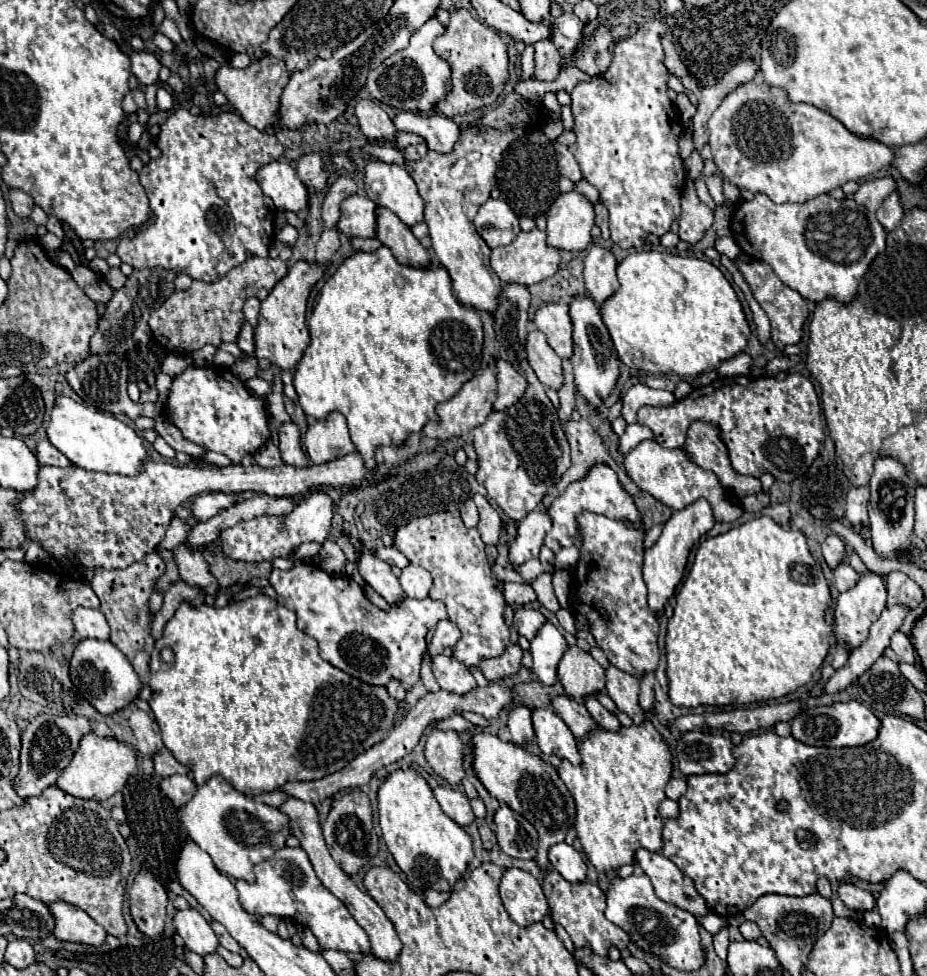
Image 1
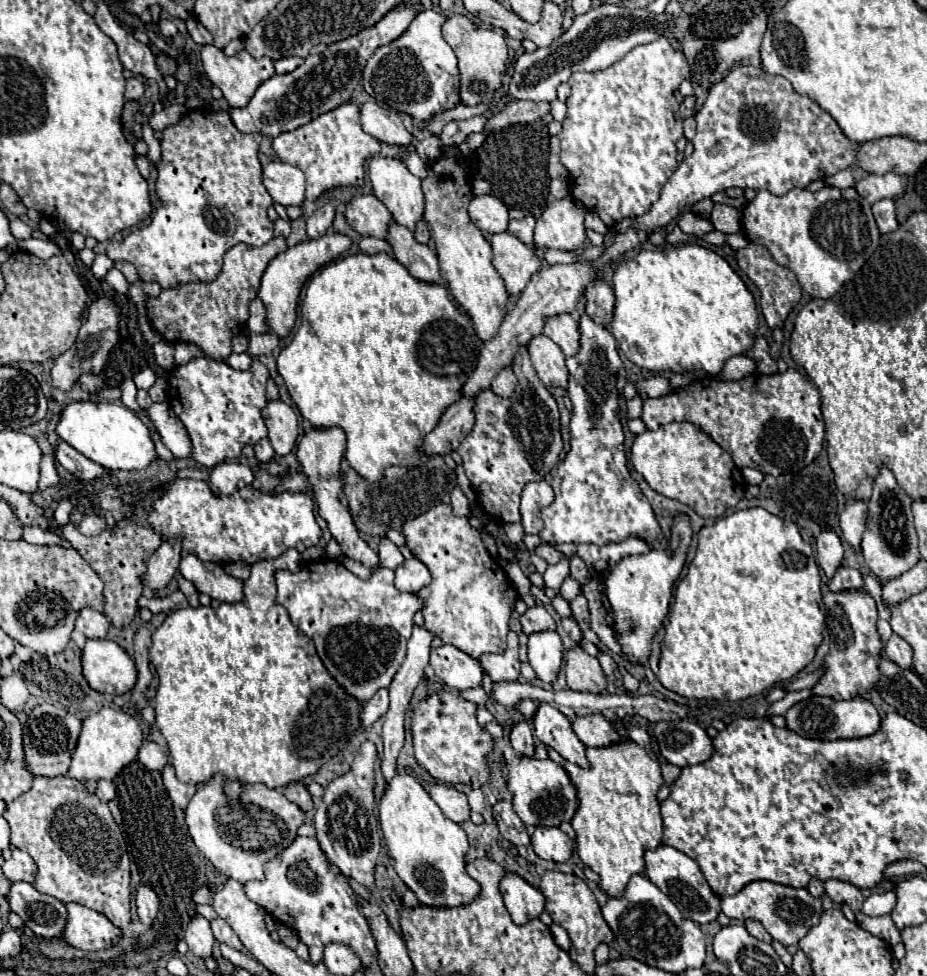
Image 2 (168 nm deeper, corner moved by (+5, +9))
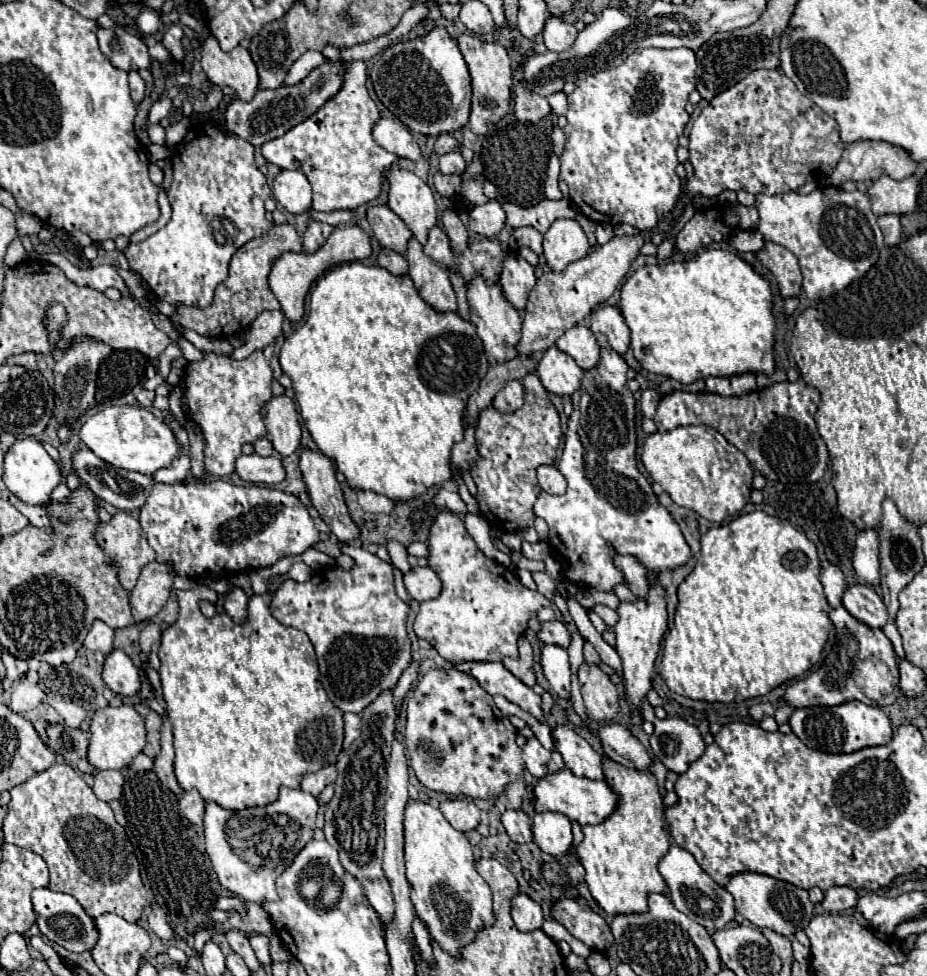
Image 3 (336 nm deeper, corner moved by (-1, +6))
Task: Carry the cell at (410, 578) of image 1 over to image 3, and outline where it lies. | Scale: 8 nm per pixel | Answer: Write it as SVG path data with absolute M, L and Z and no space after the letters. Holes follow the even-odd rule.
M415 566L403 576L405 588L417 602L437 598L441 592L441 580L429 566Z

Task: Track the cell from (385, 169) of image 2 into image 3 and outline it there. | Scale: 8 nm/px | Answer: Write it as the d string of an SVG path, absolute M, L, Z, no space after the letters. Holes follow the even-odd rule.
M393 166L389 176L387 206L407 224L413 236L425 244L429 228L437 224L437 208L433 192L419 176L399 166Z

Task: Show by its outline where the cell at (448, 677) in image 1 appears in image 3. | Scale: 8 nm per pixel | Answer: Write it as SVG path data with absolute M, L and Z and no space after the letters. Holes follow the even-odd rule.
M459 662L453 664L453 668L475 678L479 686L491 696L503 694L509 702L529 712L541 724L549 724L549 718L541 708L541 696L525 686L521 680L517 680L501 662Z

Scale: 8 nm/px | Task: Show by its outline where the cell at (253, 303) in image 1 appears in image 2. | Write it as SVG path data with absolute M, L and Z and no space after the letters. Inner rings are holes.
M253 299L251 305L249 305L249 311L251 311L251 317L247 321L249 335L267 333L269 331L269 325L267 325L267 309L265 309L263 301L261 299Z

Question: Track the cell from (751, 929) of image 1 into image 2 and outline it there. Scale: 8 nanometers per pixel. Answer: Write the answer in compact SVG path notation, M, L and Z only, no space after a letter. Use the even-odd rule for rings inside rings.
M747 919L747 921L745 921L745 927L747 927L747 931L749 931L753 937L757 937L759 941L765 941L765 943L771 943L771 941L773 941L773 937L763 929L763 925L761 925L759 921Z

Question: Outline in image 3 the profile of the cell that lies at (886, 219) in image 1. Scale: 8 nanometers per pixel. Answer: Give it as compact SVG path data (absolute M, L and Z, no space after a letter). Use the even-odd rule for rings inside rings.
M883 214L879 218L879 228L885 236L885 244L895 246L901 240L901 222L899 222L899 214Z

